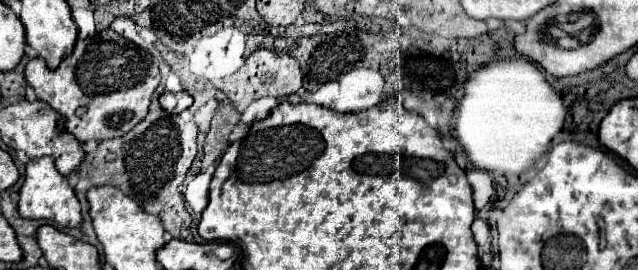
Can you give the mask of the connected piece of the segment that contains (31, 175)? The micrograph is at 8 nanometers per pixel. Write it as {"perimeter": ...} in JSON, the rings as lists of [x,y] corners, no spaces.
{"perimeter":[[[39,157],[31,159],[25,165],[25,181],[19,189],[19,203],[17,209],[21,217],[29,219],[47,219],[51,223],[57,223],[61,227],[77,227],[81,223],[81,205],[75,197],[73,189],[67,183],[67,177],[57,173],[57,167],[53,165],[51,157]]]}

